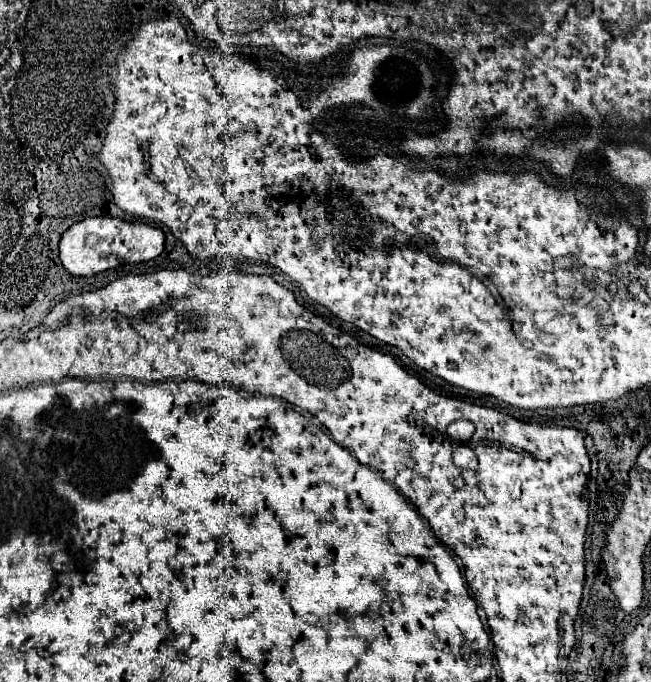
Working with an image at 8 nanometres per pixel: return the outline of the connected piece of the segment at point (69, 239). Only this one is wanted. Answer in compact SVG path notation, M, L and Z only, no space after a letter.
M90 217L74 223L60 239L60 261L64 269L76 277L90 277L122 263L152 261L164 251L164 233L146 223L126 223L114 217Z

